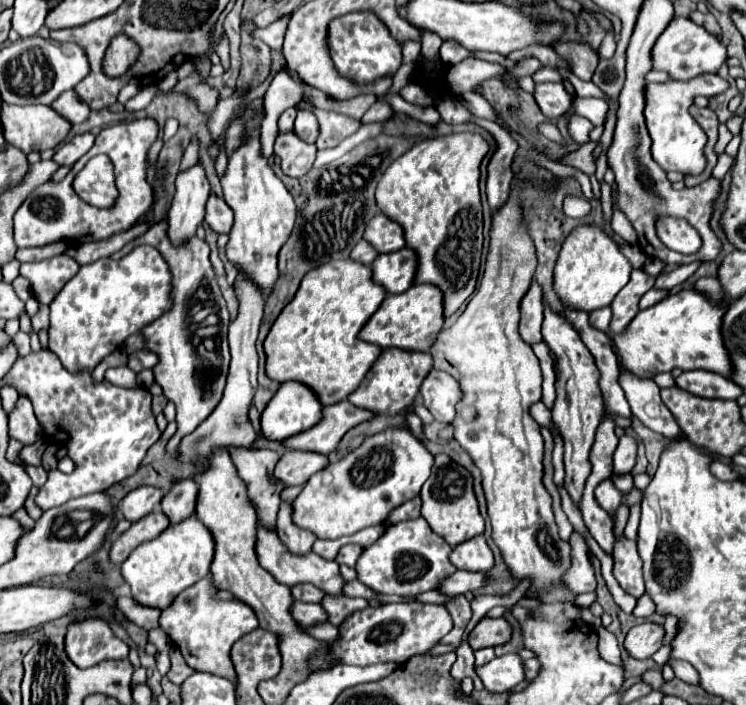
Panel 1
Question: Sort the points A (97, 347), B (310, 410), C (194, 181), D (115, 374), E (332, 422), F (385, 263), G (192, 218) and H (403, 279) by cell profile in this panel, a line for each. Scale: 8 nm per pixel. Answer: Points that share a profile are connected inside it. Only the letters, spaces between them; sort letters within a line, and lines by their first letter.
A
B
C G
D
E
F H

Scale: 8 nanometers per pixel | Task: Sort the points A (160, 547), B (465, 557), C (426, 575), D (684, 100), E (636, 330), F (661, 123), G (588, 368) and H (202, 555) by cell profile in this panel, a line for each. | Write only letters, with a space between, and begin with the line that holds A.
A H
B
C
D F
E
G

